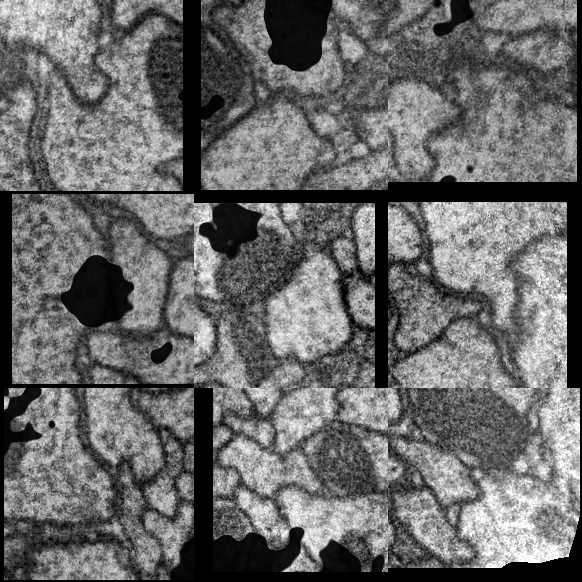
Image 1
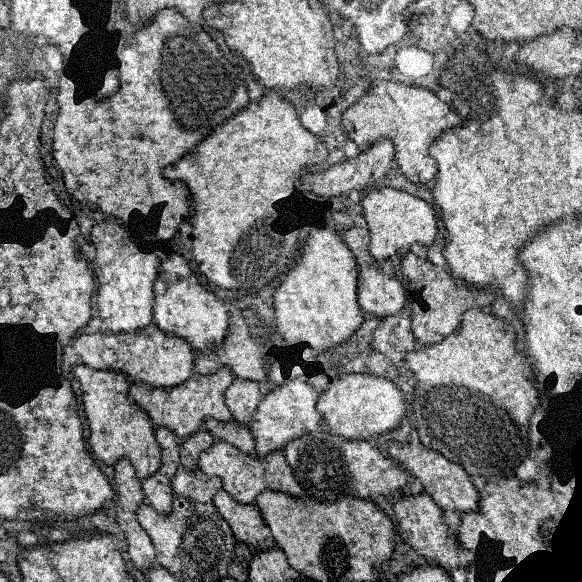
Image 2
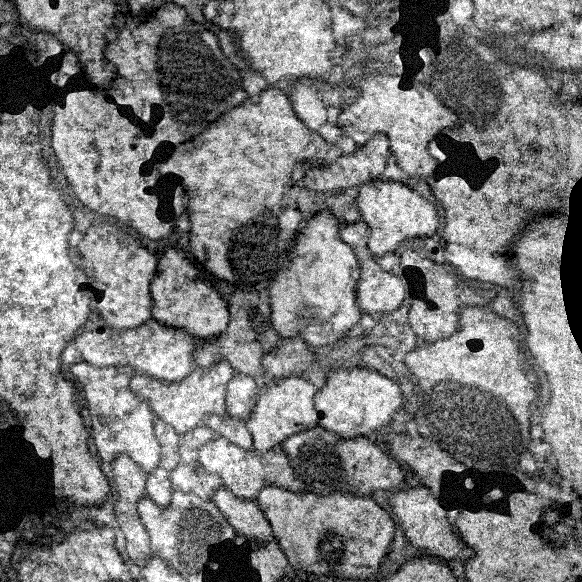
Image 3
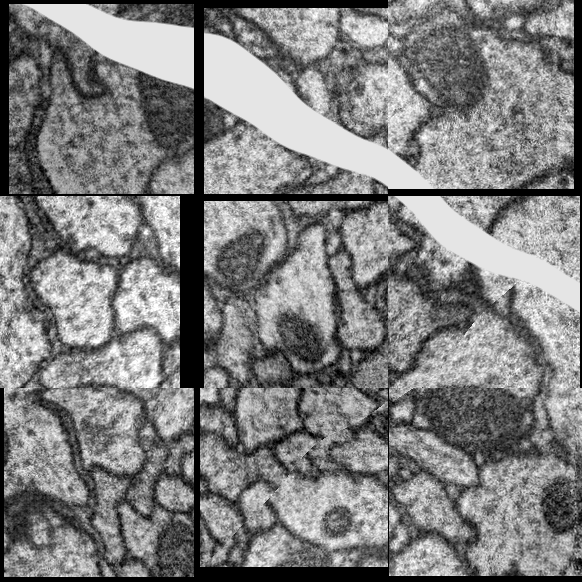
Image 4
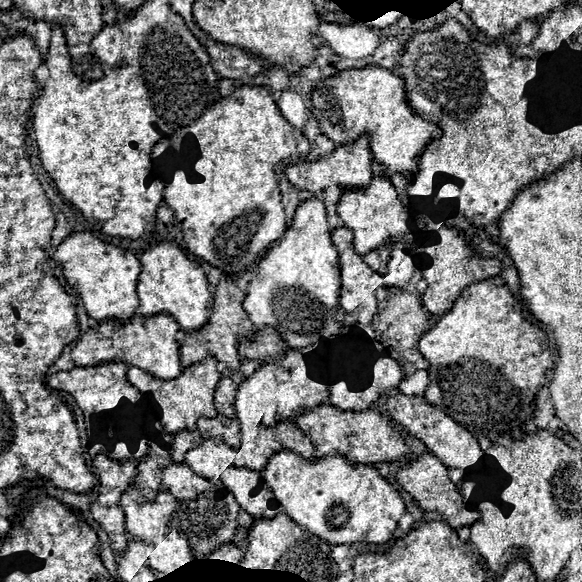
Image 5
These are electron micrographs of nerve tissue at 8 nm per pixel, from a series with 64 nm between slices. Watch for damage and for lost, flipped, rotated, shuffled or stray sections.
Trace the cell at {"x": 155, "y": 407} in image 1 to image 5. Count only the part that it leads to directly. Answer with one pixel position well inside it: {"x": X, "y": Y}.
{"x": 179, "y": 404}

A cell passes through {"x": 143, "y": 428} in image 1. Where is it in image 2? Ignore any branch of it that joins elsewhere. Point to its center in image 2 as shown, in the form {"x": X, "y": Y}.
{"x": 119, "y": 428}

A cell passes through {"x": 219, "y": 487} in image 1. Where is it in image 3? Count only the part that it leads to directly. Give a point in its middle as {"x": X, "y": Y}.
{"x": 191, "y": 477}

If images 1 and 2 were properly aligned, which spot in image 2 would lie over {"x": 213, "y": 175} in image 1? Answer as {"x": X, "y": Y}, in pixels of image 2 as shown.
{"x": 206, "y": 179}

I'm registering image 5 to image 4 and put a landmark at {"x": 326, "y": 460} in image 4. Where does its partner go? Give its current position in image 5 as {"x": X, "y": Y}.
{"x": 329, "y": 453}

